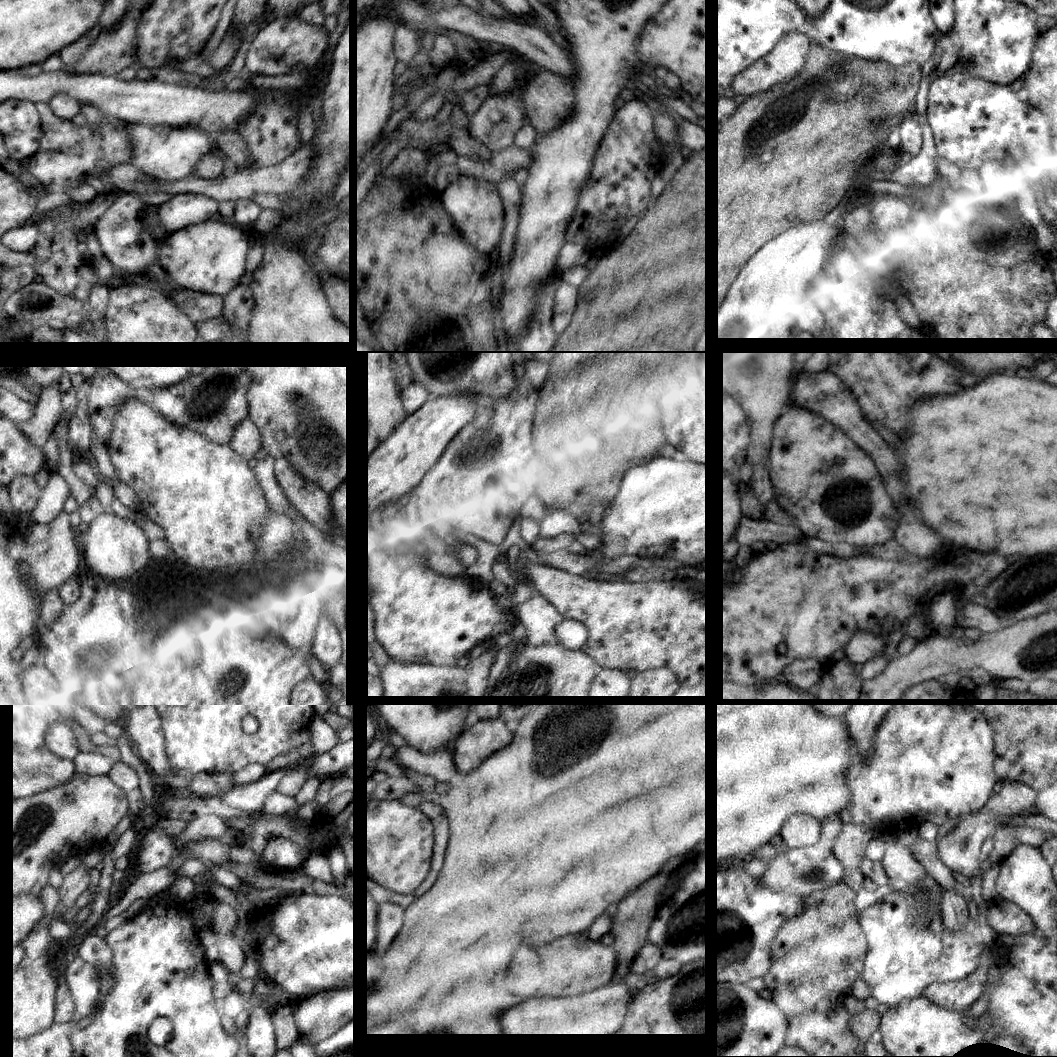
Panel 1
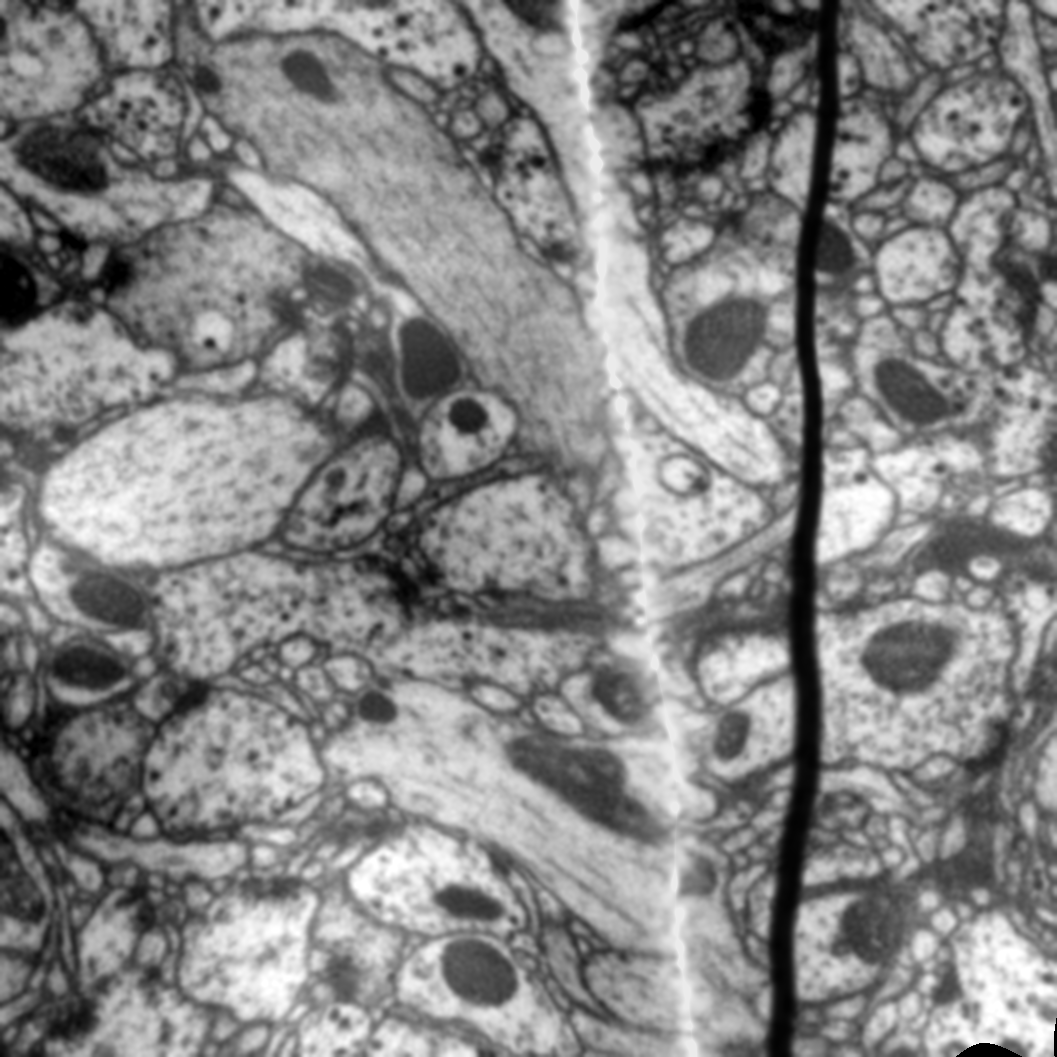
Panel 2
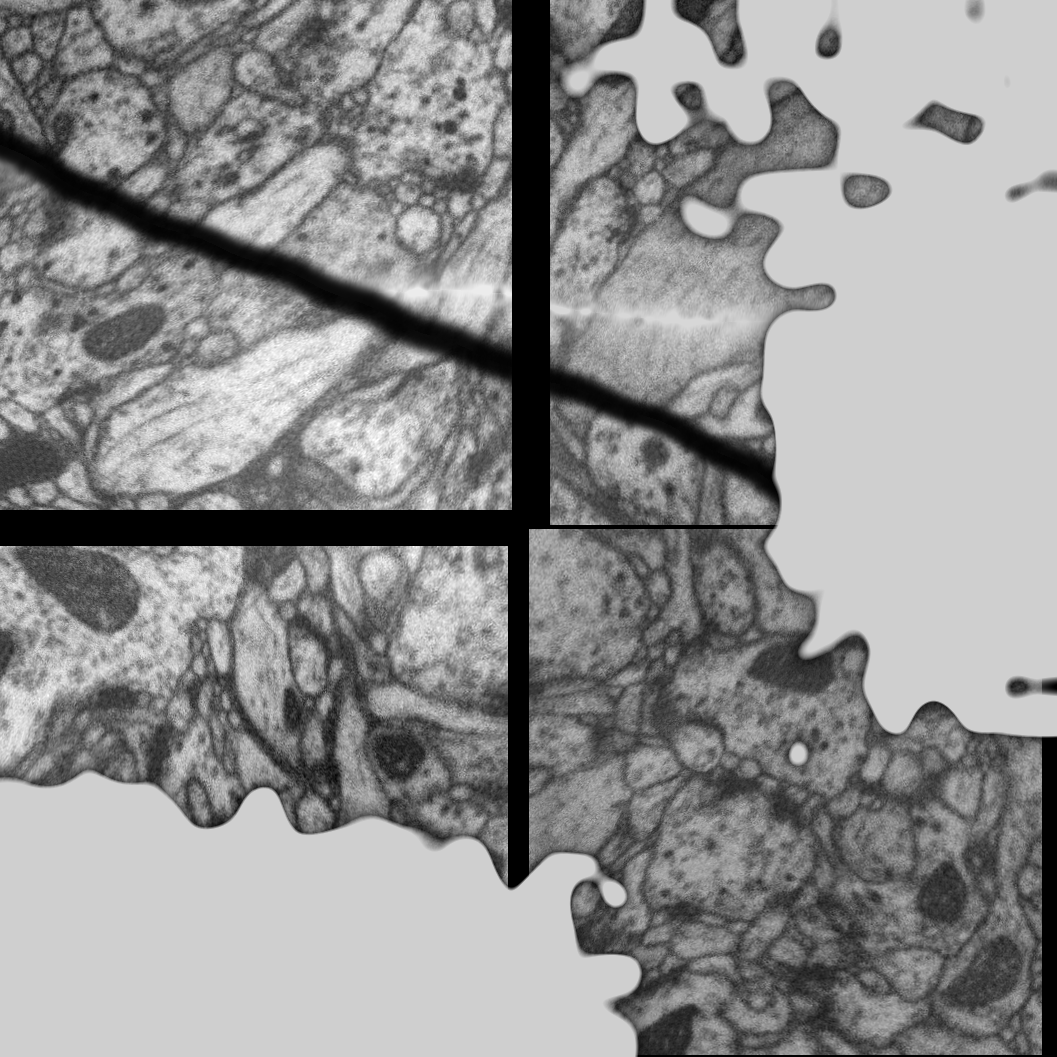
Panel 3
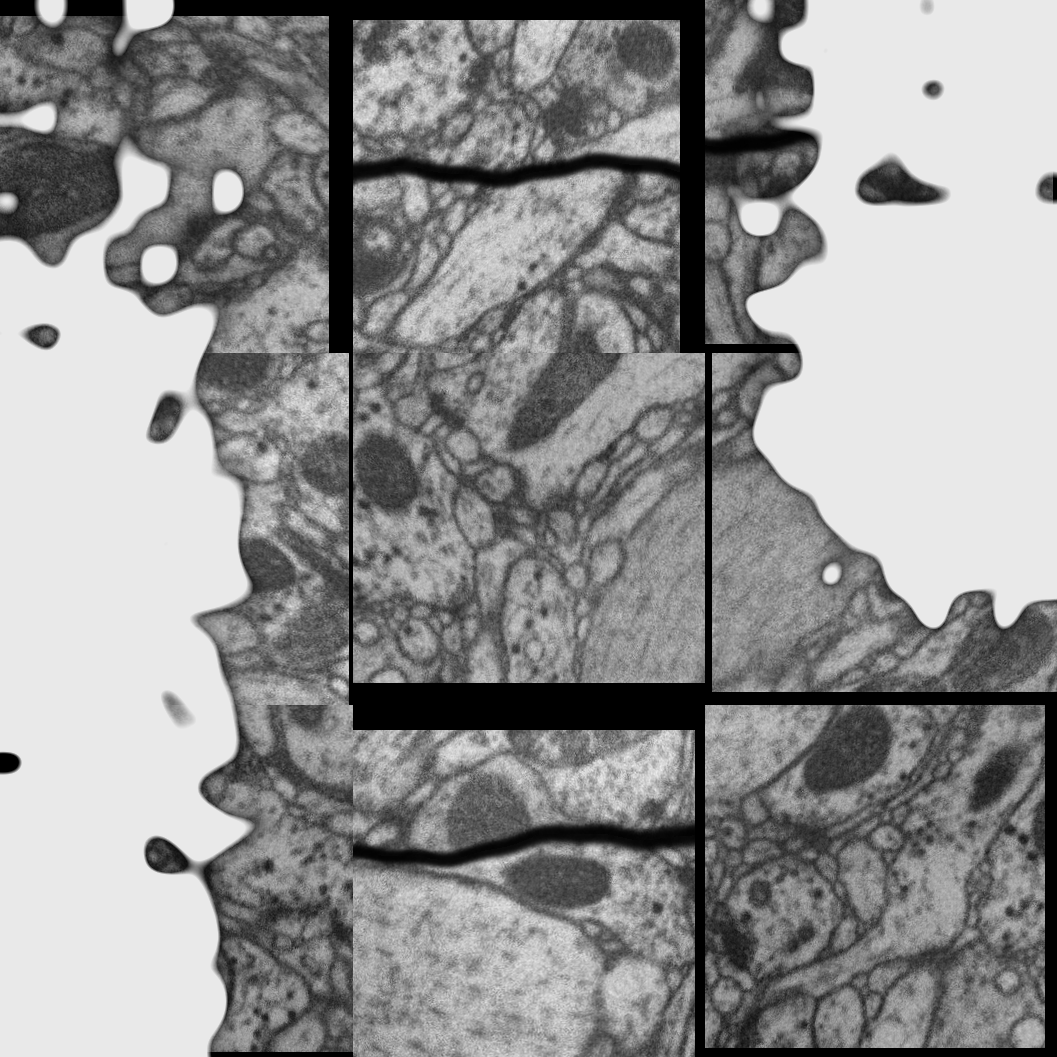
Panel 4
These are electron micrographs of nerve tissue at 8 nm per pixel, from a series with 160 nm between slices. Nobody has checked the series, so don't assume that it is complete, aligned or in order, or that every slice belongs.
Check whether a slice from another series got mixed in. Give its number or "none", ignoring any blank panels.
none

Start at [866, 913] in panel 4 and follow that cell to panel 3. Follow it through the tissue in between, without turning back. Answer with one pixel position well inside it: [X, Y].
[202, 88]

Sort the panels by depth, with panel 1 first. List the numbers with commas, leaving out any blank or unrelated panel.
1, 2, 3, 4

